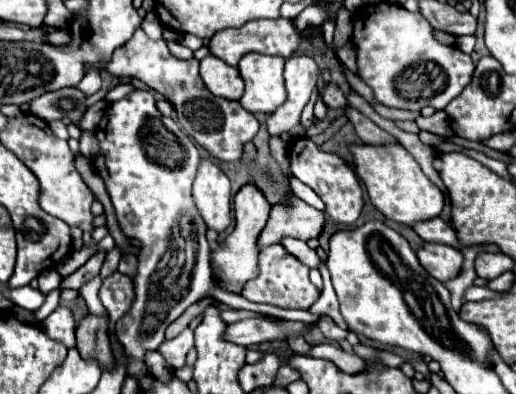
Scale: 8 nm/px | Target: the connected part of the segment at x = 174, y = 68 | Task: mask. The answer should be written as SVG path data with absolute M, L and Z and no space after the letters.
M142 28L134 32L134 36L116 48L112 60L106 64L106 70L118 78L138 78L148 88L160 92L176 110L180 126L212 156L220 160L234 162L242 156L244 144L254 138L258 132L258 120L254 114L244 110L240 102L230 102L218 96L212 96L208 88L204 88L202 78L198 74L198 60L180 60L170 54L164 40L150 40Z

